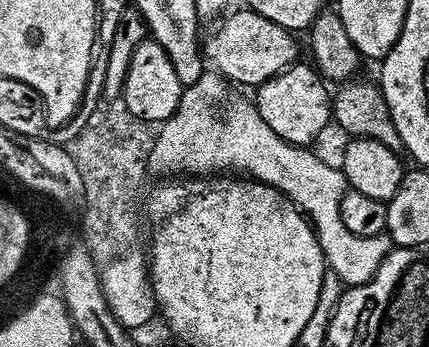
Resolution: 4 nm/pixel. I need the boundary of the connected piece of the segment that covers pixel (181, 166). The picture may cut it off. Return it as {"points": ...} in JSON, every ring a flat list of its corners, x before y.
{"points":[[215,73,202,74,198,81,194,81,194,85,185,87,184,92,180,94,178,109,170,118,159,124,147,170,152,175,160,175,156,177,216,177,221,173,235,173,237,176,247,177,264,186,275,188,276,191,284,193,311,221,327,266,339,275,345,286,371,282,378,265,394,244,386,233,378,237,357,237,343,224,341,201,349,190,343,170,324,165,308,147,295,147,293,143,287,143,285,139,278,137,278,133,274,133,274,129,270,129,270,125,262,121,262,113,258,113,255,102,248,100,247,103,244,99,235,99,231,90,233,91,233,88,228,80]]}

